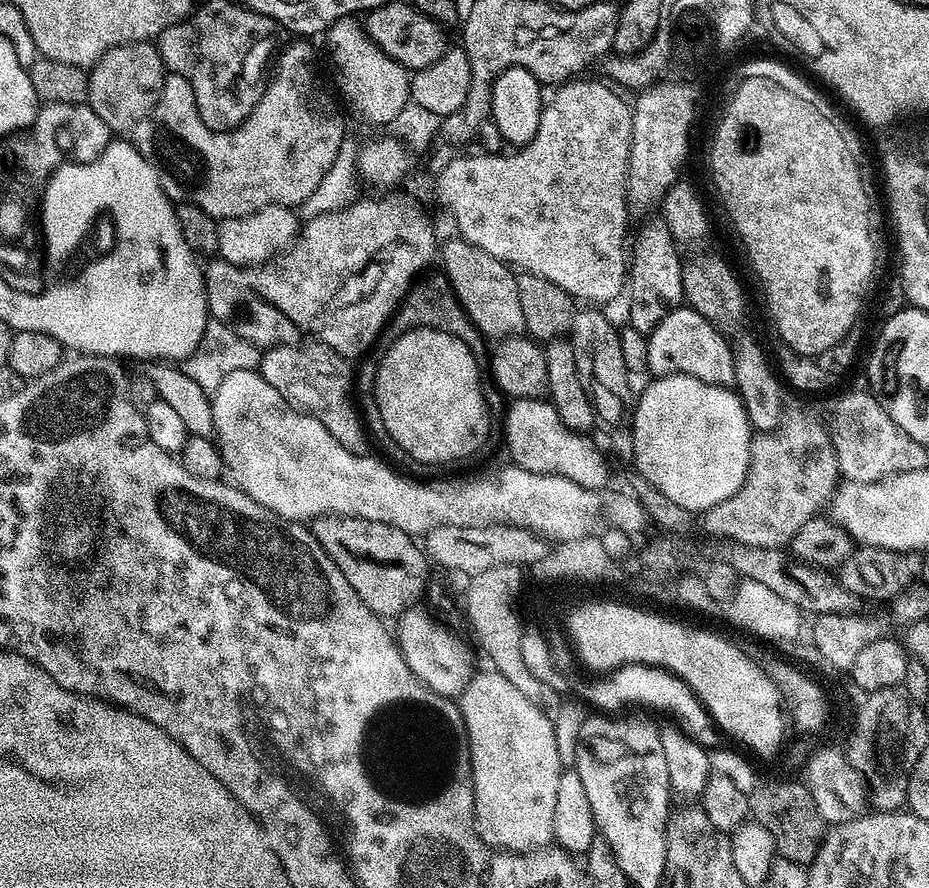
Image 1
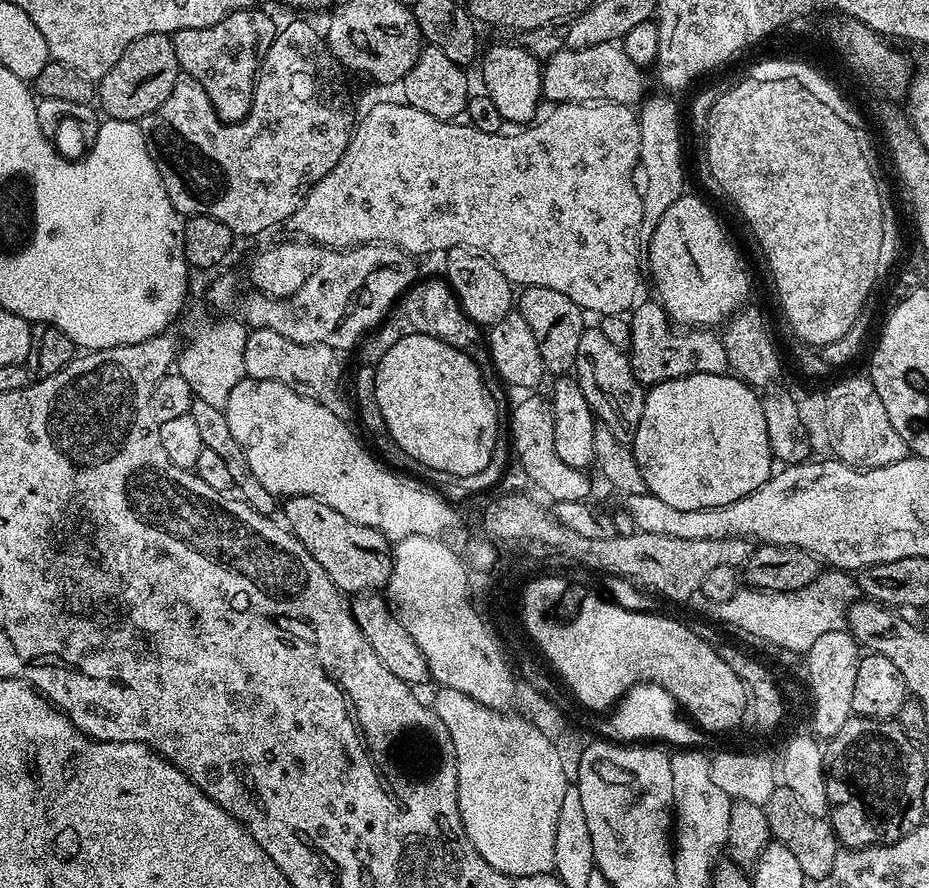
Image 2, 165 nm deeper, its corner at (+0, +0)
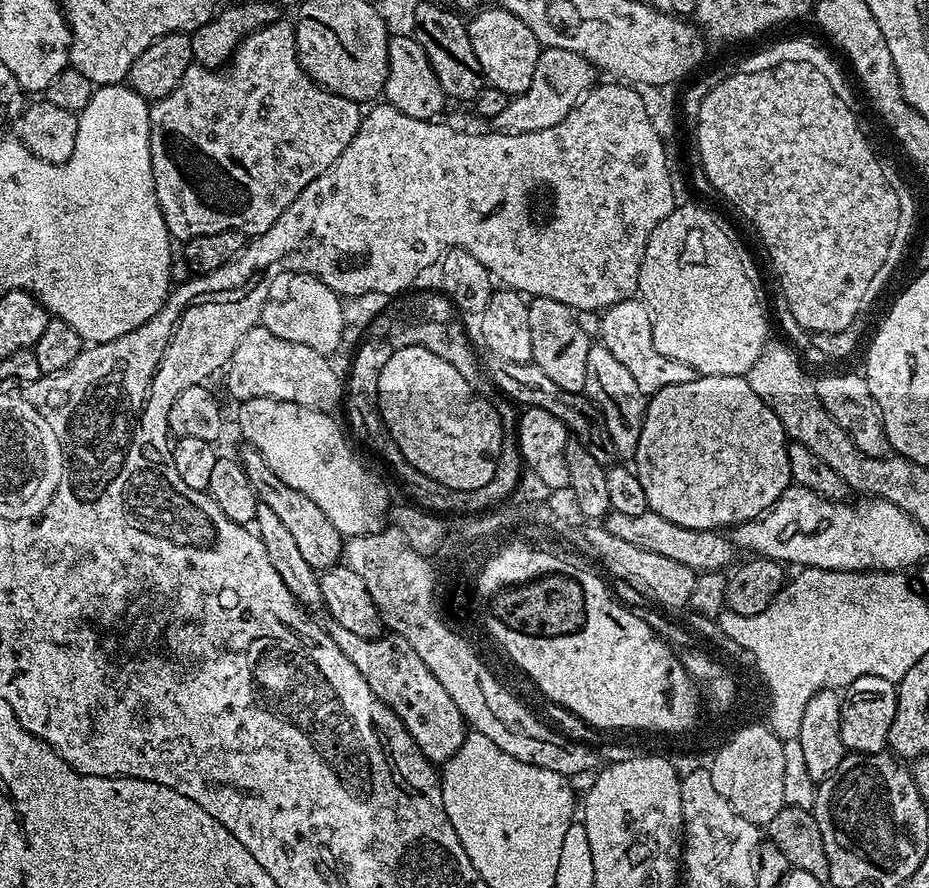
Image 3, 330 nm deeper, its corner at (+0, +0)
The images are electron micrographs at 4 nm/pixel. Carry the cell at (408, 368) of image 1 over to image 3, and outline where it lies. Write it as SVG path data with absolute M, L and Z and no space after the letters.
M422 346L393 347L378 380L378 398L388 433L394 438L398 450L402 450L405 460L422 470L422 474L454 490L478 490L478 486L486 486L486 482L494 478L505 425L496 413L496 404L477 394L470 382L466 382L450 362L446 362L446 358L438 358L438 354Z

